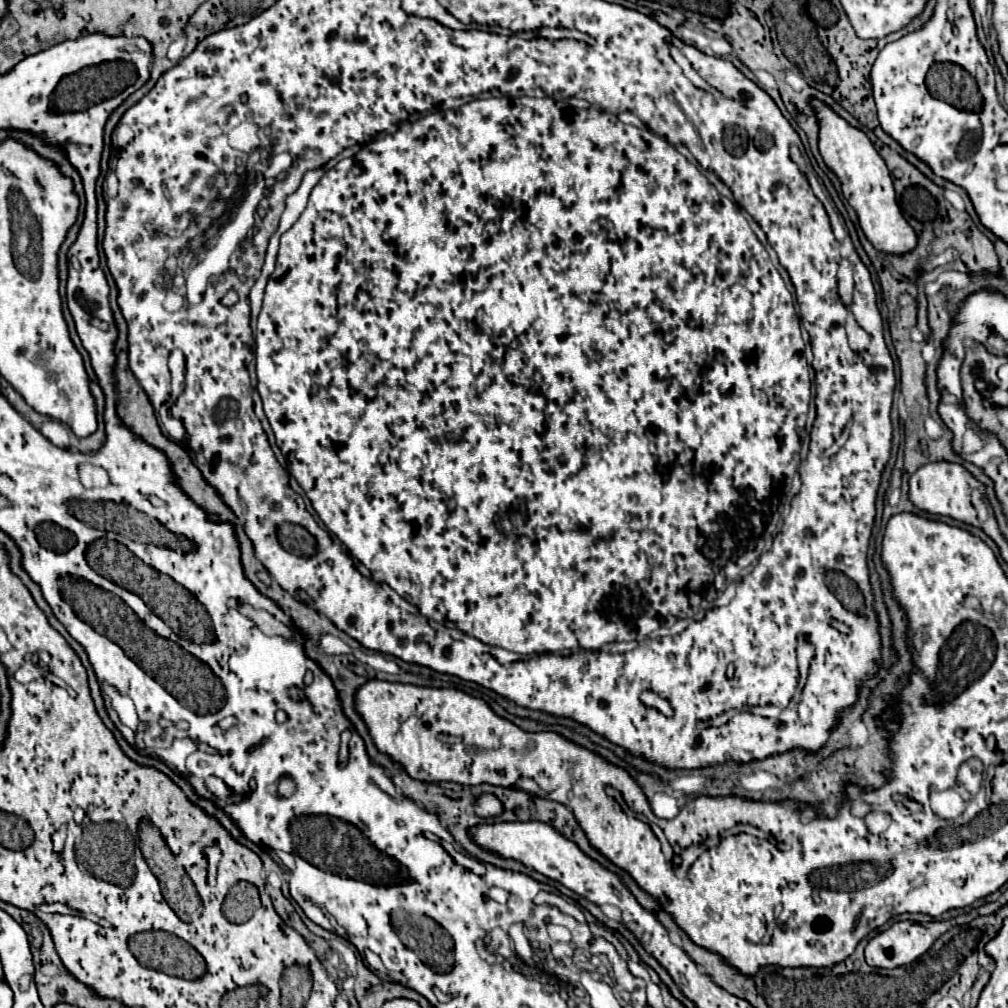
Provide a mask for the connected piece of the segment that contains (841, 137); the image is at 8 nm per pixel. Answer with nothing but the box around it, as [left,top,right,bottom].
[810,98,918,256]

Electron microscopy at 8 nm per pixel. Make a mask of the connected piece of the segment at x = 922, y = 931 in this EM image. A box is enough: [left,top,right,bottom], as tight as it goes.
[866,914,974,968]

